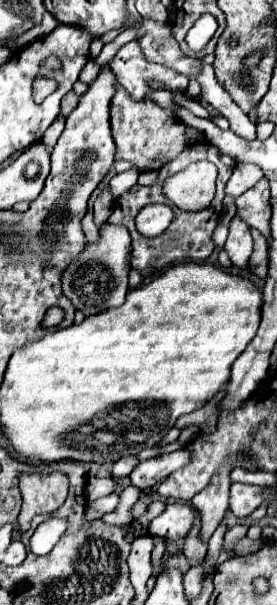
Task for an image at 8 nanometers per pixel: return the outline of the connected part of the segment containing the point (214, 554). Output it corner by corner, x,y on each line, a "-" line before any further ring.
222,522
222,524
216,528
216,532
212,534
212,538
210,538
208,554
210,554
210,564
212,564
212,566
216,566
216,558
218,558
218,554
220,554
222,540
224,540
224,532
226,532
226,530
228,530
228,526
226,526
226,522

